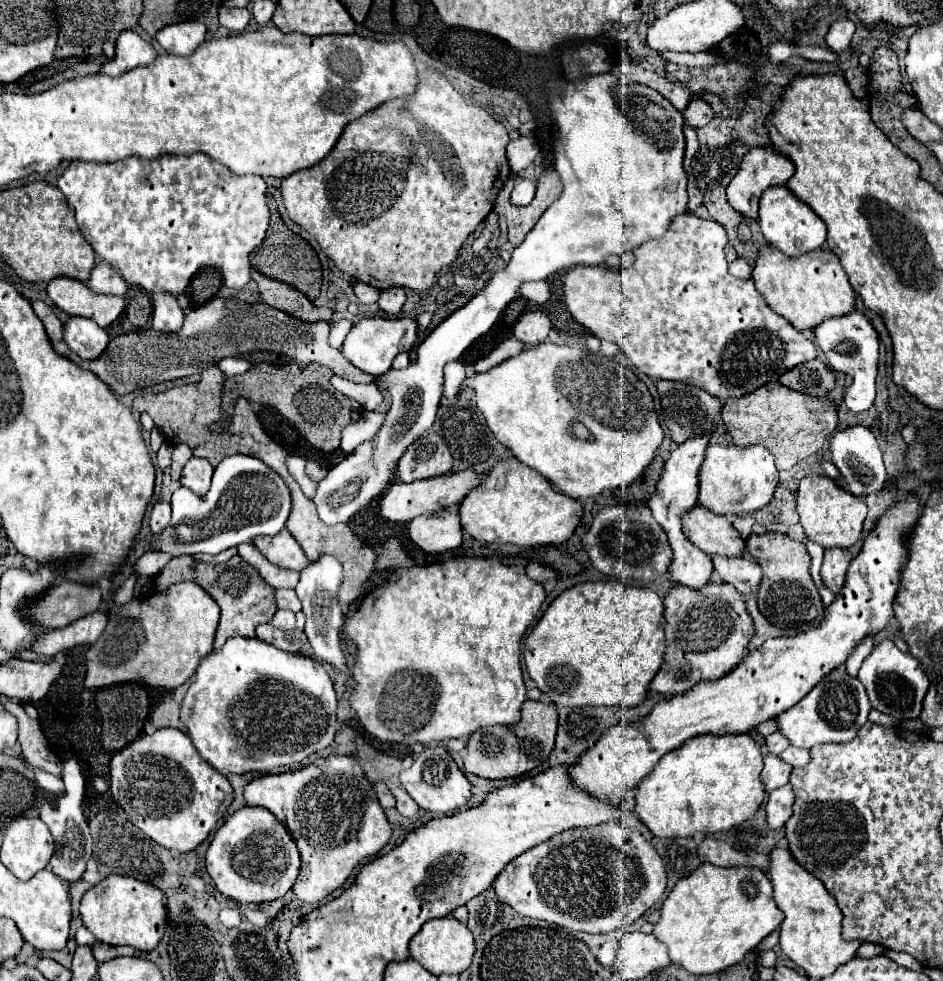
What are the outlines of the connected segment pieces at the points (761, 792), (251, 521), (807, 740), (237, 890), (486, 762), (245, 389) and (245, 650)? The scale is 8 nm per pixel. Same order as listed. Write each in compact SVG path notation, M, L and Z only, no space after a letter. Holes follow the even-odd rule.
M701 735L697 739L689 739L689 743L683 743L681 747L669 751L667 755L663 755L657 763L657 767L639 783L637 787L637 793L635 793L635 813L639 815L641 823L647 825L647 829L655 835L655 837L693 837L695 833L719 833L719 831L729 831L731 827L735 827L737 823L741 821L747 821L755 815L755 811L759 809L759 805L763 803L765 799L765 789L763 789L763 783L759 779L759 773L761 773L761 767L763 767L763 755L761 755L761 747L759 743L749 735Z
M231 455L225 457L214 469L211 487L205 497L193 495L189 489L177 489L171 499L173 515L171 523L161 533L149 533L147 537L147 549L169 553L171 557L179 555L195 555L195 553L219 553L229 547L237 547L245 541L253 541L259 535L277 535L291 513L291 493L285 481L267 467L261 459L249 457L249 455Z
M839 665L825 675L797 705L775 717L777 729L789 739L793 747L811 749L819 743L845 743L867 723L871 703L859 679L847 675L845 665Z
M243 807L215 833L207 849L207 871L217 889L239 903L265 903L283 897L299 875L299 851L291 835L267 809Z
M531 701L523 703L521 721L507 727L485 727L475 731L467 741L467 755L463 759L465 771L485 779L509 779L523 775L543 765L555 745L557 709L553 703Z
M259 363L253 365L247 373L227 377L225 379L225 391L223 391L223 403L227 403L229 397L245 397L269 407L275 407L289 423L293 423L299 433L319 451L323 453L333 453L339 449L341 443L341 431L345 425L355 423L363 407L339 393L331 385L333 371L311 363L311 365L269 365L269 363Z
M231 637L223 647L213 649L199 661L195 677L183 697L181 721L187 727L187 733L199 755L209 761L221 775L243 775L249 771L279 773L279 767L301 763L311 753L319 753L331 745L337 723L335 709L335 689L319 661L297 653L285 653L257 637ZM271 683L277 683L279 689L269 689ZM291 699L293 705L287 711L287 717L283 717L285 707L287 703L291 703Z

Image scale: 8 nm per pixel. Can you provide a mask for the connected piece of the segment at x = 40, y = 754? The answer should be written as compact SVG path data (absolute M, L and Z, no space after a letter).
M7 701L3 703L3 707L13 713L19 721L19 743L21 743L21 753L25 755L25 759L39 767L39 769L45 769L53 775L61 775L63 771L63 765L61 761L51 753L49 745L47 745L47 739L41 731L41 725L39 721L33 721L21 707L21 703L17 701Z

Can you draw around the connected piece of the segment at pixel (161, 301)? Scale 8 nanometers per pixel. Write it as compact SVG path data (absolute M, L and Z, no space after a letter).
M153 295L153 321L151 327L155 331L175 333L183 327L183 311L175 297L169 295Z

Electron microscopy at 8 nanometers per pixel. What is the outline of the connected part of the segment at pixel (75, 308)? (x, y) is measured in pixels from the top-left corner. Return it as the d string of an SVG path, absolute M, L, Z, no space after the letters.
M57 277L47 285L49 299L71 317L93 319L99 327L111 325L123 311L125 299L93 293L85 283L71 277Z

